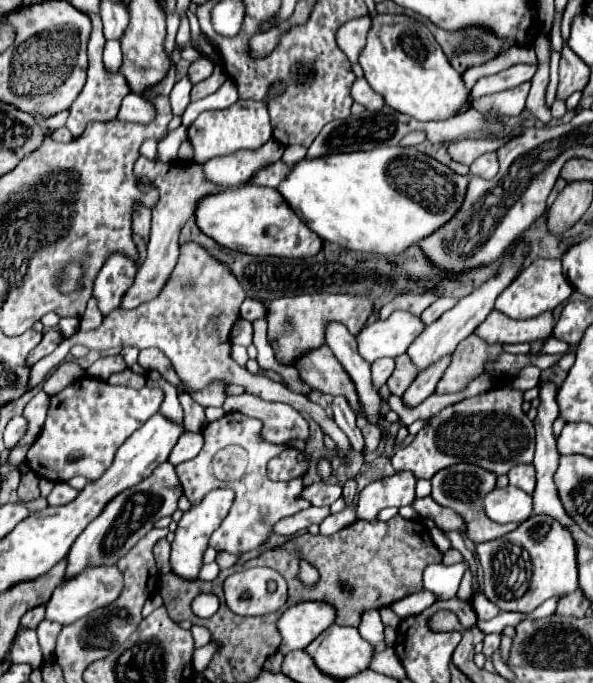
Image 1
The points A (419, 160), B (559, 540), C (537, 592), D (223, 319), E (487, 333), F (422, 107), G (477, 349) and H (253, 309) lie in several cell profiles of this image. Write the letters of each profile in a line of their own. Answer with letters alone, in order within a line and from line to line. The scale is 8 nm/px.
A
B C
D
E
F
G
H

